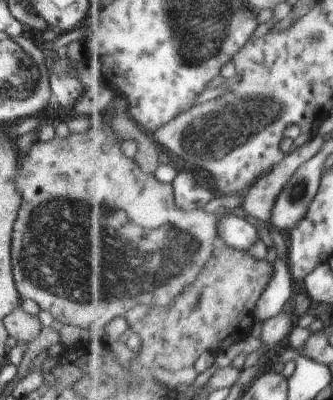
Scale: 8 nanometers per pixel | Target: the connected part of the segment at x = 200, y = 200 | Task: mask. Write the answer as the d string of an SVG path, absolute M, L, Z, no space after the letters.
M178 173L172 183L175 189L176 205L184 211L195 211L203 208L211 199L214 199L217 192L203 187L193 173Z

